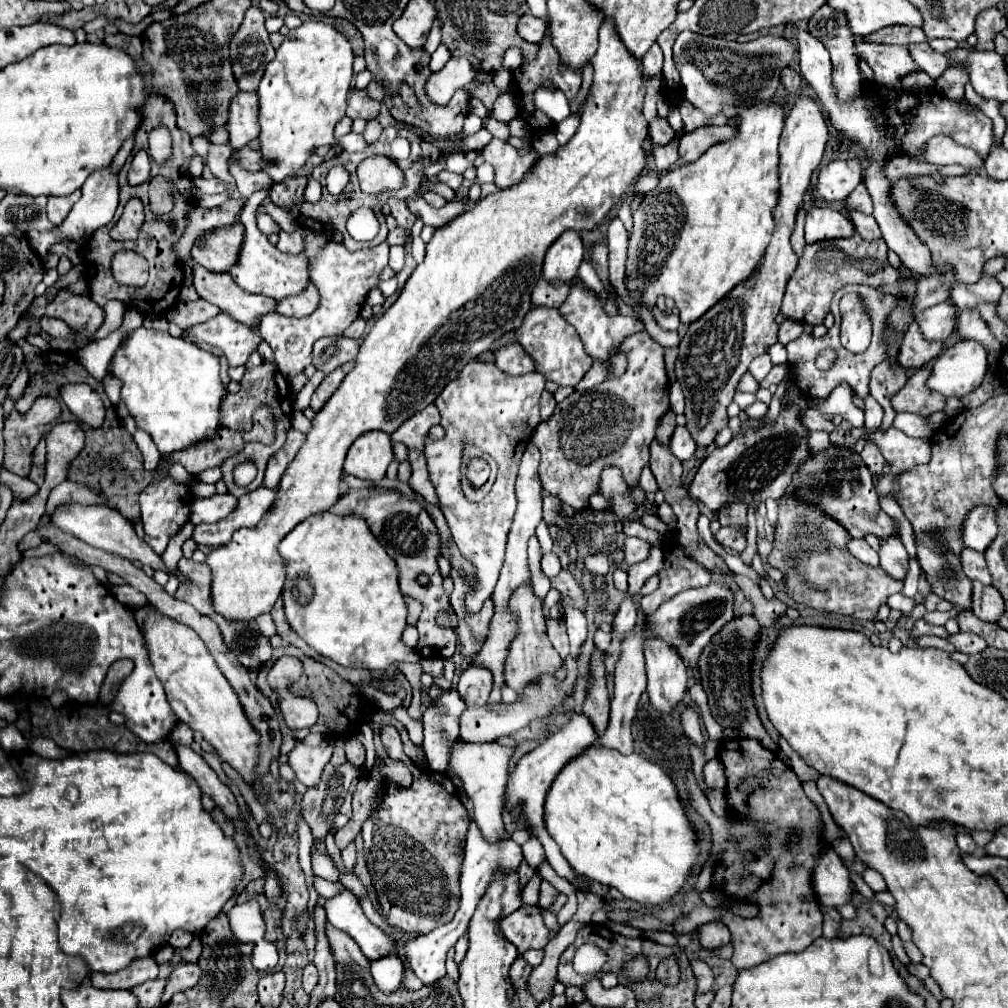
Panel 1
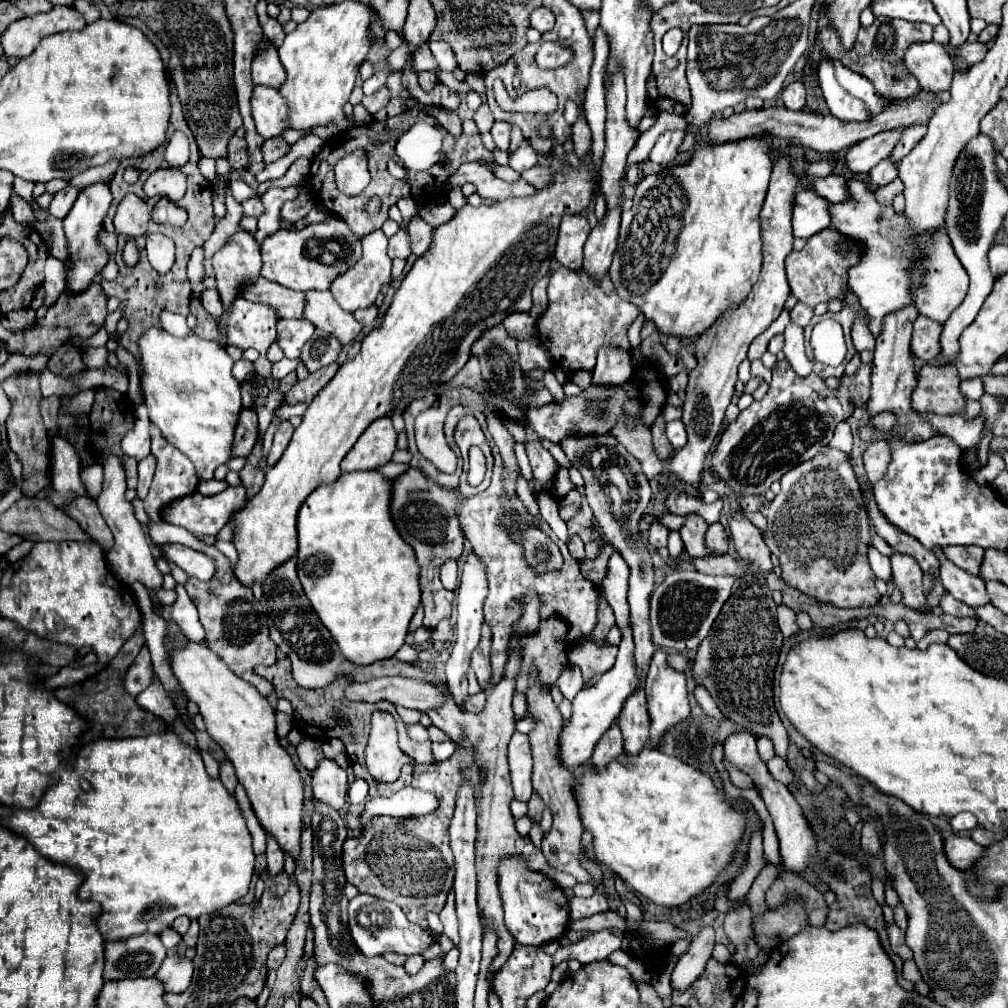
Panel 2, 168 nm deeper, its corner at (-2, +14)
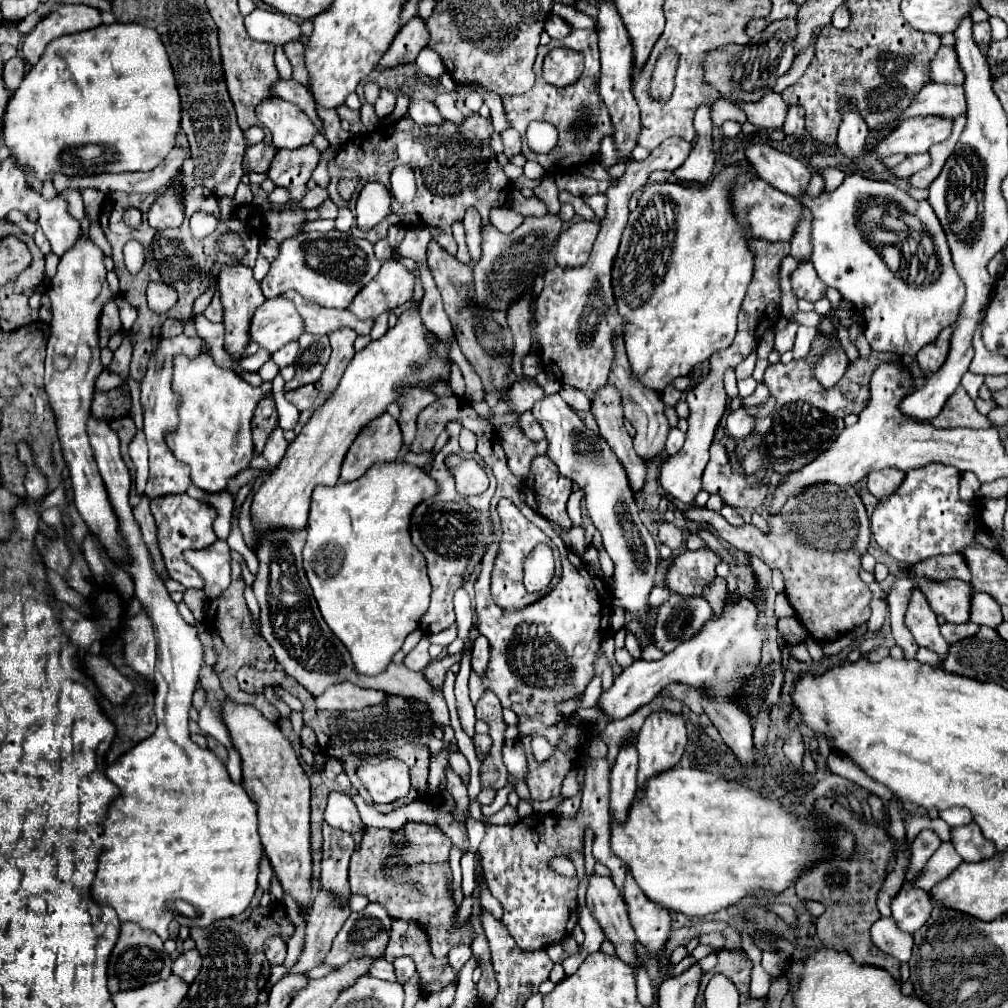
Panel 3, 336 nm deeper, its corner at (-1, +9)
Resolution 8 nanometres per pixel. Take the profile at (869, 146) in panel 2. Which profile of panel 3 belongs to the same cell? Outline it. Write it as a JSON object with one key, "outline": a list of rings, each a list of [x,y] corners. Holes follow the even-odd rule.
{"outline":[[[907,118],[899,128],[885,140],[875,144],[875,154],[879,158],[889,154],[917,154],[927,152],[929,146],[943,142],[951,136],[951,118]]]}

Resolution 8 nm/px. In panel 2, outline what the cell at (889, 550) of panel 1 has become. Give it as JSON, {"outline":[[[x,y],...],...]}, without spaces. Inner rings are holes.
{"outline":[[[894,553],[892,557],[892,581],[902,589],[904,605],[912,609],[922,609],[926,597],[922,591],[922,573],[916,559],[906,557],[906,553]]]}

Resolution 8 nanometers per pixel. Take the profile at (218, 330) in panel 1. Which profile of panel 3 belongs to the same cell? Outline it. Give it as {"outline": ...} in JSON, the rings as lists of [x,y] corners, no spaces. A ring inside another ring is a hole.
{"outline":[[[283,296],[265,300],[251,320],[251,340],[269,352],[299,340],[303,332],[303,320],[295,304]]]}

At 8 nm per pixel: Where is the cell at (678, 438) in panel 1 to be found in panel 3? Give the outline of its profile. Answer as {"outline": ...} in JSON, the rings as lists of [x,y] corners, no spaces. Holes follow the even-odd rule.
{"outline":[[[673,428],[673,430],[669,432],[667,444],[665,444],[665,452],[667,452],[667,454],[677,454],[677,450],[683,446],[683,442],[685,442],[685,434],[683,434],[681,430]]]}

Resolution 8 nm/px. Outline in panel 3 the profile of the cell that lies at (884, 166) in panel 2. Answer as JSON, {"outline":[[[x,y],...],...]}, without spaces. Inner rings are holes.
{"outline":[[[923,152],[923,154],[911,154],[905,158],[905,162],[901,162],[899,166],[895,166],[891,172],[897,176],[897,178],[909,178],[913,176],[915,172],[927,168],[931,164],[931,154],[929,152]]]}

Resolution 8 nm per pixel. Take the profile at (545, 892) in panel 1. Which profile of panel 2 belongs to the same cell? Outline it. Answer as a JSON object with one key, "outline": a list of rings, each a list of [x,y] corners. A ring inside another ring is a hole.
{"outline":[[[536,669],[530,671],[528,683],[530,683],[528,693],[526,693],[526,699],[528,699],[528,715],[536,721],[536,727],[528,733],[528,737],[530,737],[530,749],[532,749],[532,759],[534,759],[532,787],[544,799],[544,803],[550,807],[552,817],[554,817],[554,825],[552,825],[550,833],[542,841],[542,853],[544,853],[548,865],[552,865],[552,869],[560,869],[562,873],[570,873],[580,883],[592,881],[596,885],[596,881],[578,863],[578,857],[582,853],[580,837],[582,837],[582,831],[584,829],[582,829],[582,823],[580,823],[580,817],[578,817],[576,799],[572,795],[572,783],[574,783],[572,779],[574,779],[574,775],[572,775],[572,771],[564,769],[558,763],[558,759],[556,759],[558,735],[560,735],[560,729],[562,729],[564,719],[562,719],[562,715],[558,711],[558,705],[554,703],[550,691],[544,689],[544,685],[540,683]]]}

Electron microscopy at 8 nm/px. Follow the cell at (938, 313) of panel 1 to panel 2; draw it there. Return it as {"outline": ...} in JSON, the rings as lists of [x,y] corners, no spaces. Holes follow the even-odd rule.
{"outline":[[[848,181],[848,193],[850,201],[830,207],[832,227],[844,235],[864,241],[864,259],[848,271],[848,285],[872,319],[872,335],[876,337],[880,333],[880,323],[886,313],[910,303],[905,291],[909,291],[908,269],[914,265],[922,265],[926,269],[924,285],[918,289],[914,299],[920,315],[926,315],[936,323],[944,323],[964,301],[968,291],[968,273],[960,265],[944,229],[928,235],[916,235],[904,213],[898,215],[892,207],[878,205],[874,191],[862,181]]]}

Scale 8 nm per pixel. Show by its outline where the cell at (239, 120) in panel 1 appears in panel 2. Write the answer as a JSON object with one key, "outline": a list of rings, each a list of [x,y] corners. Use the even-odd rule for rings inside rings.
{"outline":[[[254,85],[252,91],[252,117],[256,123],[256,131],[264,139],[278,137],[286,125],[286,105],[282,95],[274,87]]]}

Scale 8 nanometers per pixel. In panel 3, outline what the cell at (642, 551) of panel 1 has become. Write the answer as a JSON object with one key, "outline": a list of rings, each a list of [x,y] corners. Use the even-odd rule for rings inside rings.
{"outline":[[[663,522],[663,524],[659,526],[659,540],[661,540],[661,544],[677,550],[677,548],[681,548],[681,544],[683,544],[683,532],[681,532],[675,524]]]}

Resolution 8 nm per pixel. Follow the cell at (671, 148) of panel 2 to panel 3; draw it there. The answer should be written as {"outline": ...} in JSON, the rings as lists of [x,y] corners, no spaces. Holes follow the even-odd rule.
{"outline":[[[667,138],[667,142],[661,142],[647,160],[643,162],[631,162],[629,172],[619,178],[617,184],[609,186],[607,190],[607,210],[605,218],[601,220],[601,232],[595,240],[595,246],[591,250],[591,258],[585,266],[579,268],[563,268],[555,266],[545,274],[545,286],[541,294],[537,296],[535,306],[535,324],[533,324],[533,338],[539,350],[541,366],[545,372],[553,374],[561,384],[573,386],[589,400],[597,396],[601,386],[607,382],[607,374],[611,368],[611,360],[615,356],[613,352],[613,336],[623,336],[623,318],[617,312],[613,288],[611,288],[611,268],[613,258],[617,254],[625,224],[629,220],[629,198],[633,192],[641,190],[649,174],[653,170],[677,170],[683,160],[691,152],[691,142],[683,138]]]}

